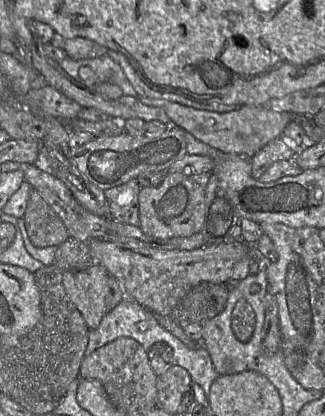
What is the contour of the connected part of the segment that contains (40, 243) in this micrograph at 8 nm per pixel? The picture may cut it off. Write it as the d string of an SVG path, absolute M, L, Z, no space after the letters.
M35 189L31 191L24 222L31 243L38 248L60 246L70 238L61 218Z

